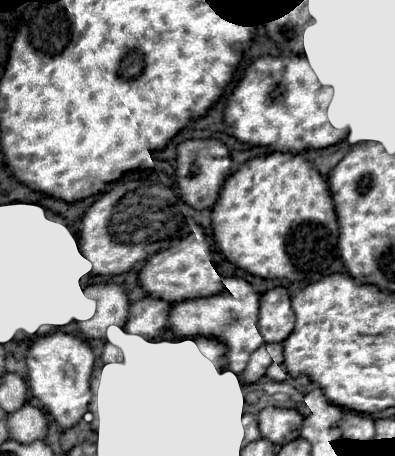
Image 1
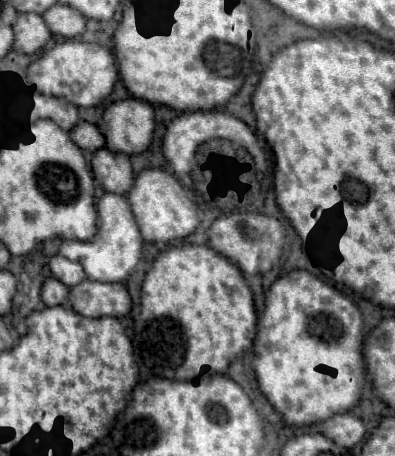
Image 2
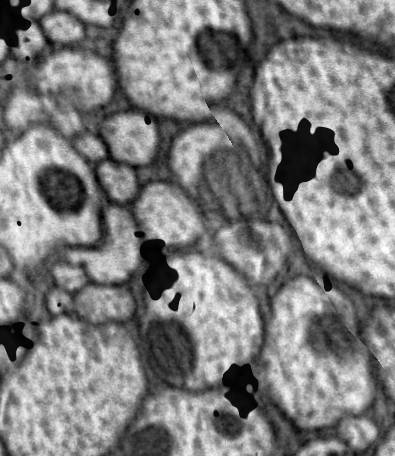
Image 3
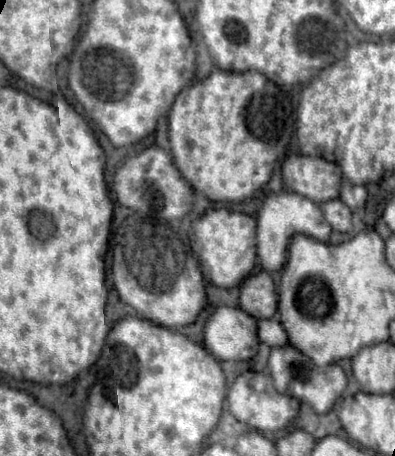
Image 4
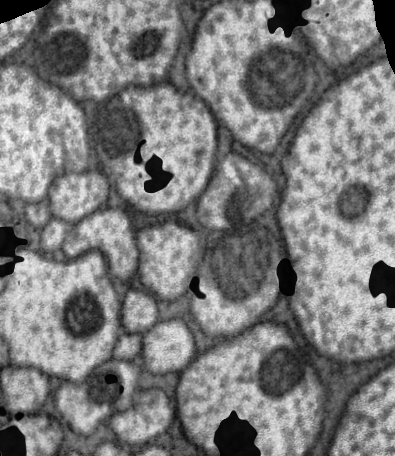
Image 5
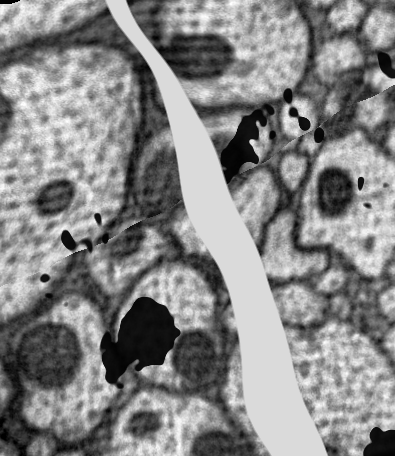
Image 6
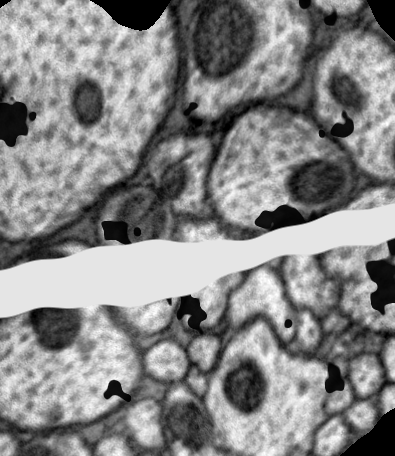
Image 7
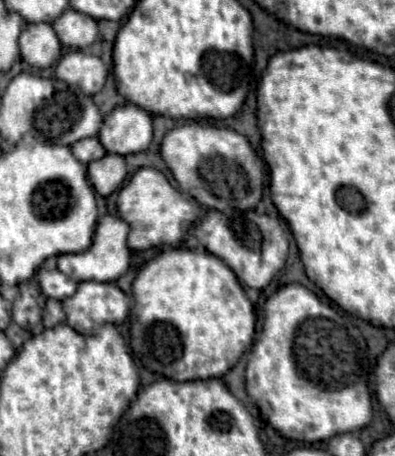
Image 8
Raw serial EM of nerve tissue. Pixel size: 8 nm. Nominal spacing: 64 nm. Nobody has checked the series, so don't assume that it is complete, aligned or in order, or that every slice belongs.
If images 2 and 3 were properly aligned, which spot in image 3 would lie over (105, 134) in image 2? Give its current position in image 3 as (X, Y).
(109, 144)

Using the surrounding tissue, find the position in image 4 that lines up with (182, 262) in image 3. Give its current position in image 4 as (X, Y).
(225, 193)

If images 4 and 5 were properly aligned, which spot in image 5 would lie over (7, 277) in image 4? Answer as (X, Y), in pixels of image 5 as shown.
(391, 253)

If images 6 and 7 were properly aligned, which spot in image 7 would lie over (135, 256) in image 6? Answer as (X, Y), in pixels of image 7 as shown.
(187, 181)

